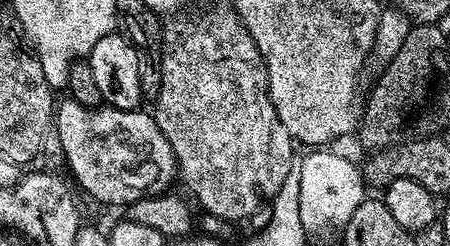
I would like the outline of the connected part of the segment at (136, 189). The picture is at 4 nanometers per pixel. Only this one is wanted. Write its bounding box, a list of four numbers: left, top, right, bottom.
[54,99,178,207]

